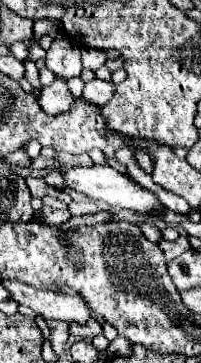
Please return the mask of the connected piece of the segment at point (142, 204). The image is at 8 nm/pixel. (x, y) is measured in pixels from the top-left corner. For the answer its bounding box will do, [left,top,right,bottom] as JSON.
[58,166,160,214]

